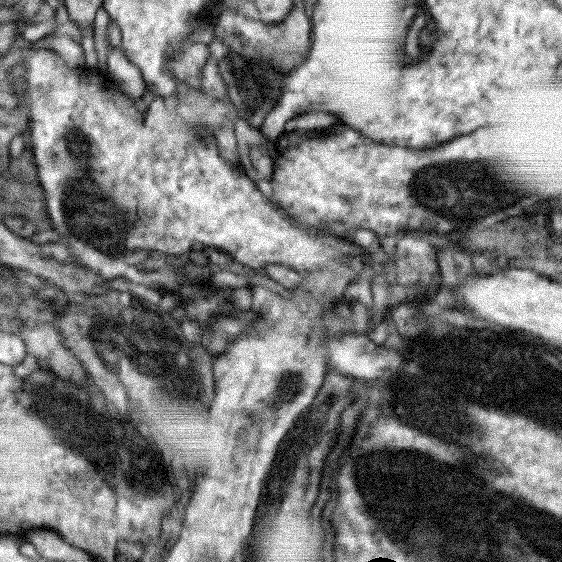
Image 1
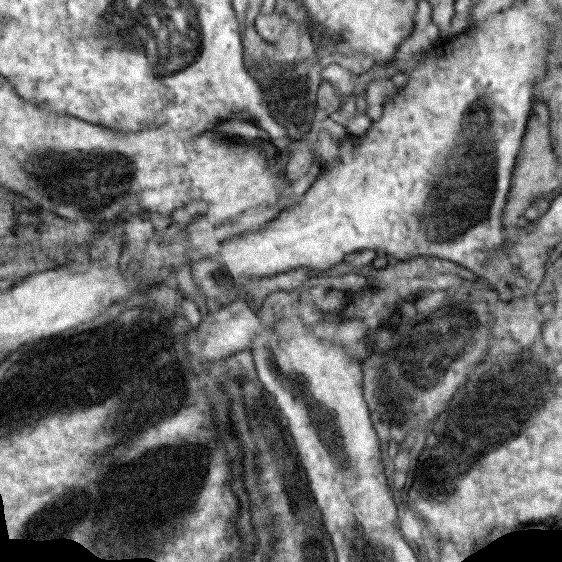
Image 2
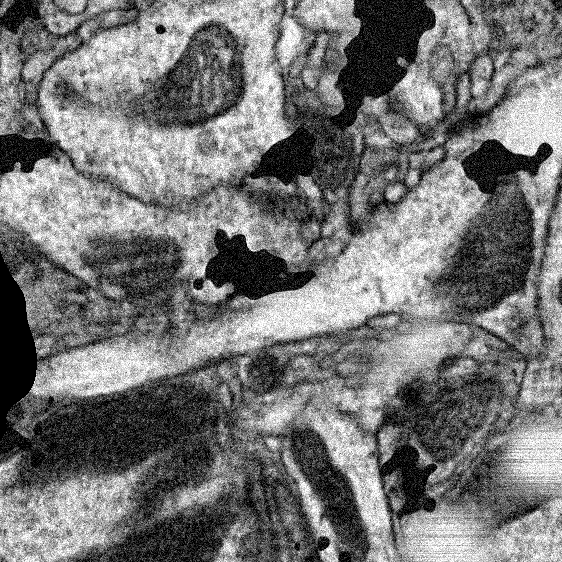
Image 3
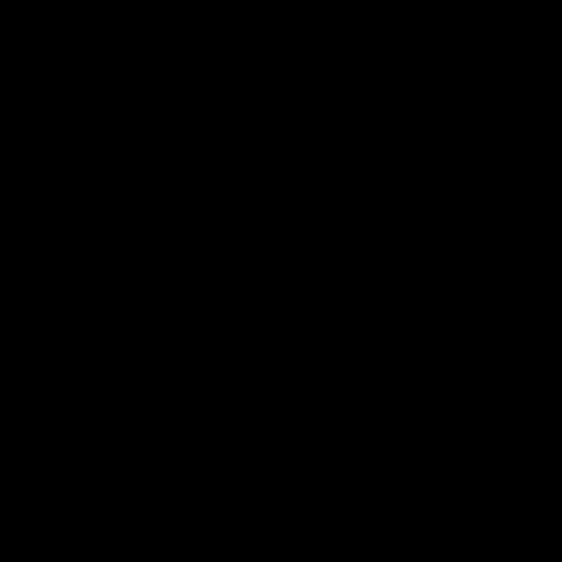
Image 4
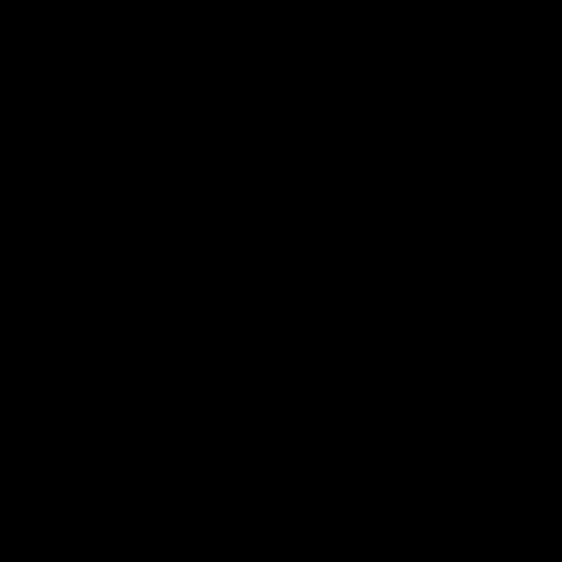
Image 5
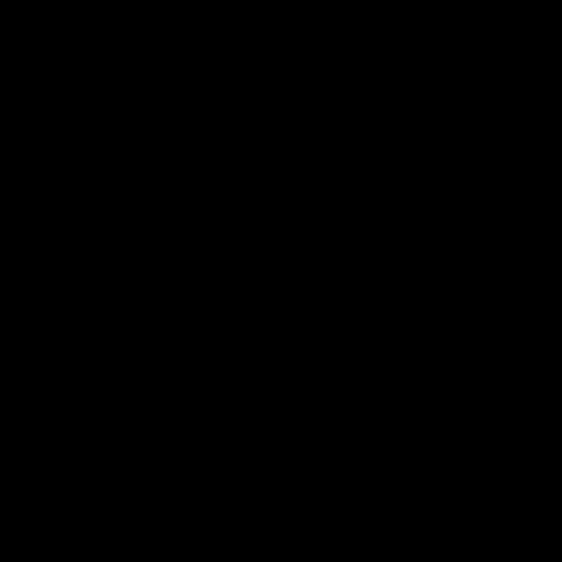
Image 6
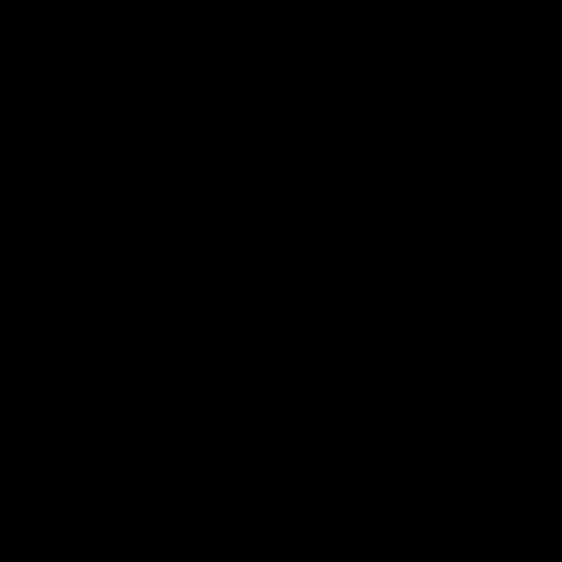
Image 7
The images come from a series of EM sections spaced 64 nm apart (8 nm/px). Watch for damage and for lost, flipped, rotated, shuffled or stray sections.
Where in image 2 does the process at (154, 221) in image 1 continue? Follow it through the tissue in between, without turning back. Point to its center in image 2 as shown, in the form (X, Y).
(434, 181)

